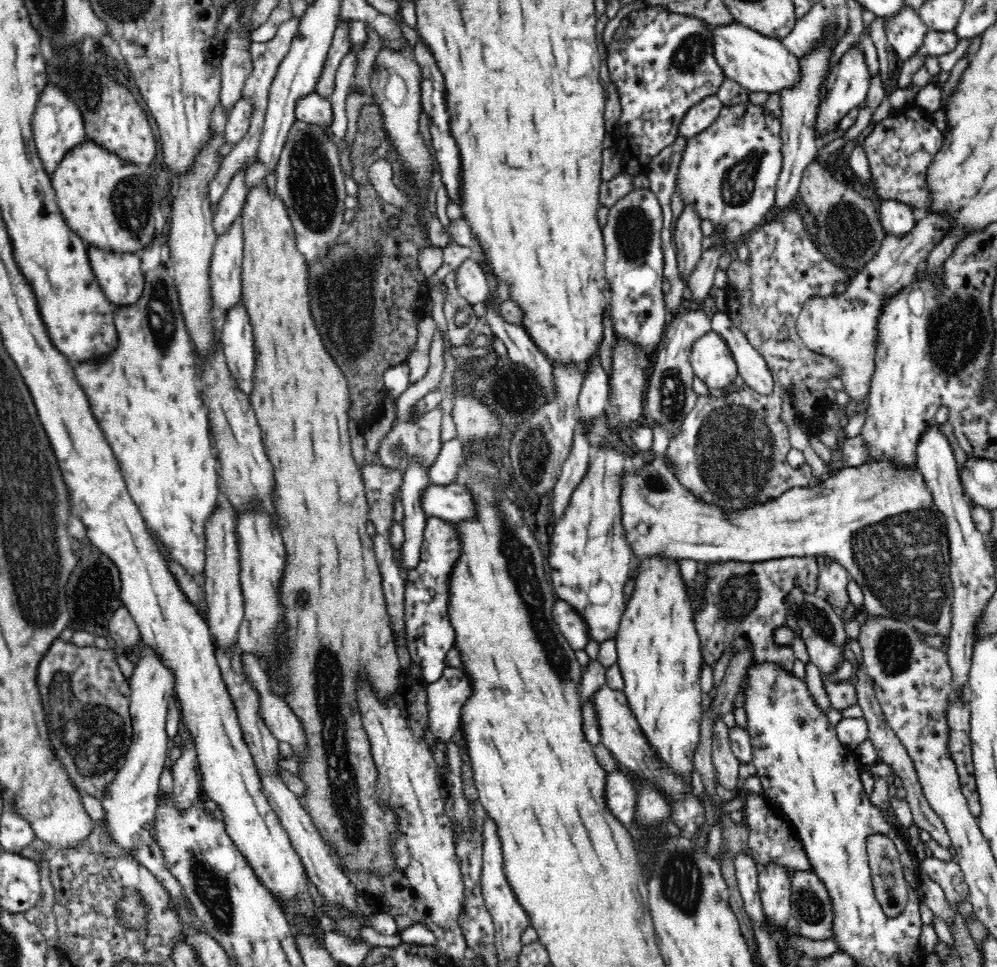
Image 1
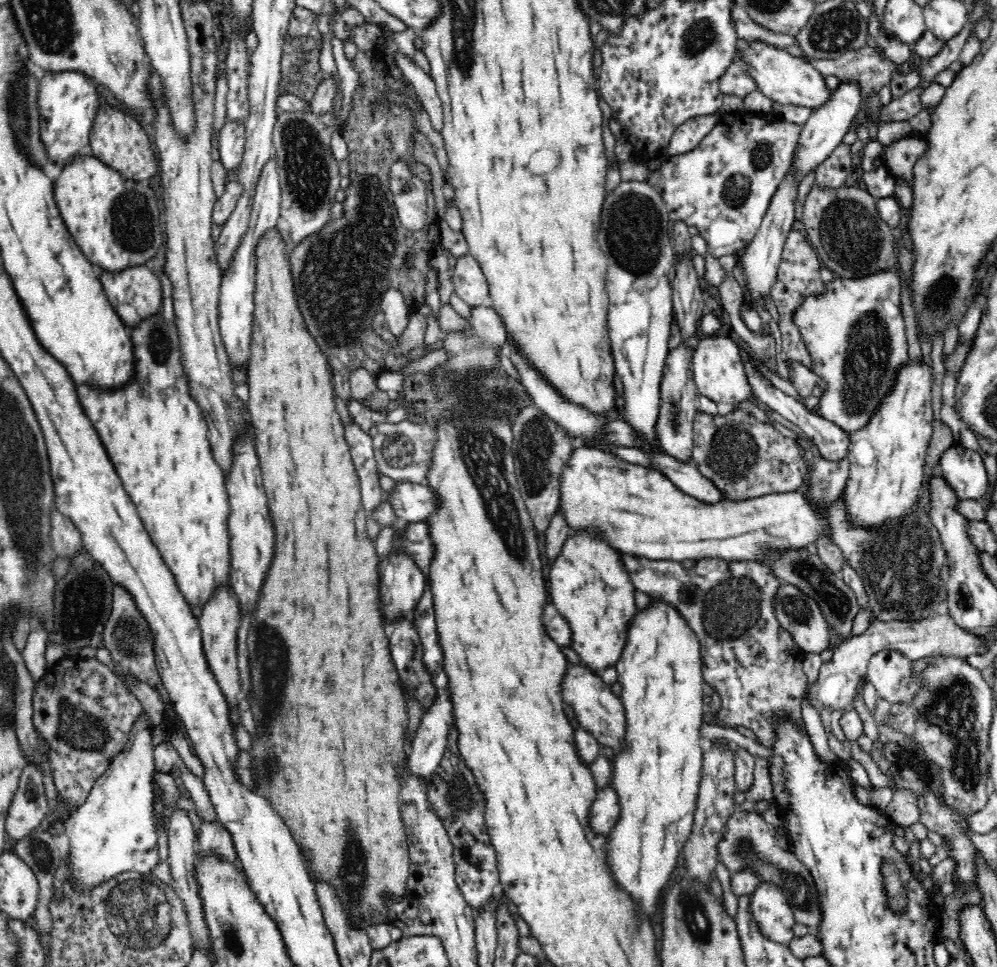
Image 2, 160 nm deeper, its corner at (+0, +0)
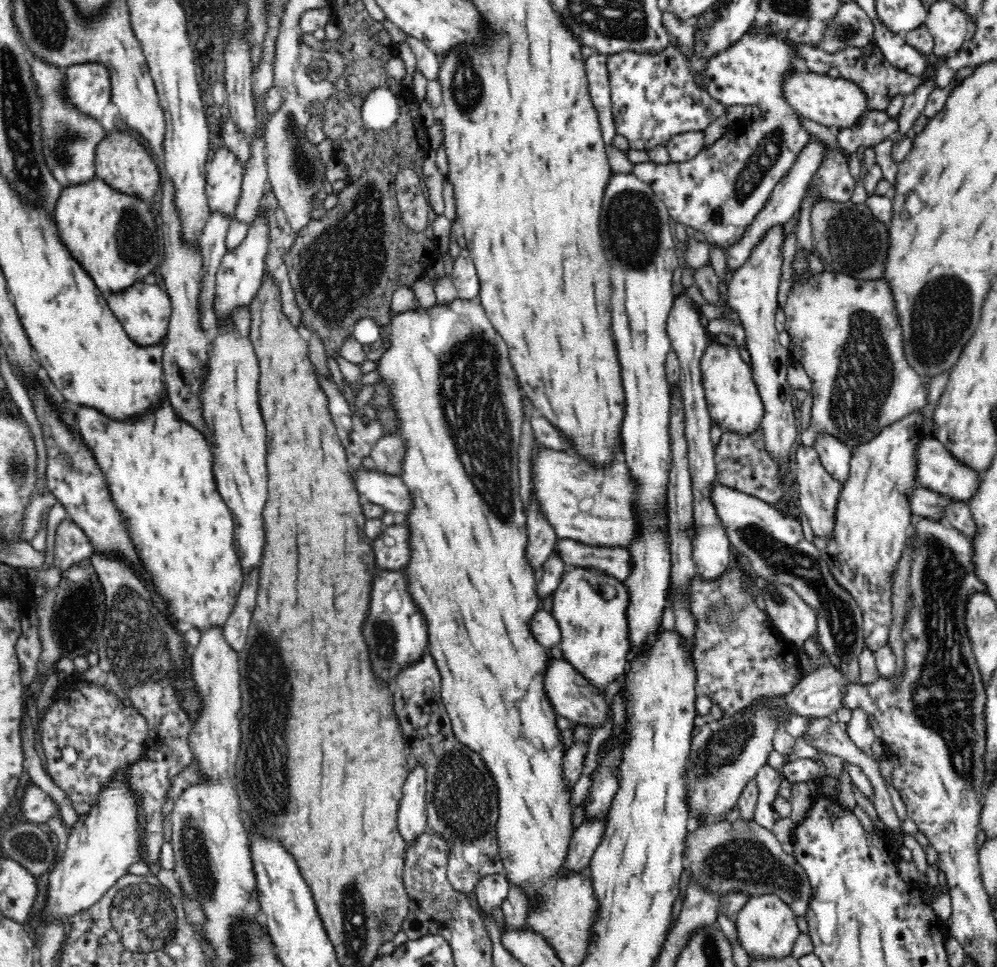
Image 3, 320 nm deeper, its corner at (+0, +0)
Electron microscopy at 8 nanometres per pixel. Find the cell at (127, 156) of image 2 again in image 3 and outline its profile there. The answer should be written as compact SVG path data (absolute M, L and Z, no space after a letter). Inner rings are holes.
M117 129L109 132L104 142L96 149L95 176L120 193L153 202L154 194L158 192L162 183L158 172L158 166L146 152L146 148L132 136Z

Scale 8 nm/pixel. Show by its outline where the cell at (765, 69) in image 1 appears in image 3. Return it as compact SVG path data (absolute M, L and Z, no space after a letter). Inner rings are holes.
M803 69L792 73L783 86L783 91L791 107L802 118L810 119L812 122L824 124L839 131L851 129L861 123L863 116L871 111L866 93L850 80L840 77L830 77Z

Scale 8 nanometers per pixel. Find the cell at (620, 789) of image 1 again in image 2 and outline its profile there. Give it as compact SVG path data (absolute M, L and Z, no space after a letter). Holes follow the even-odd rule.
M608 785L596 794L596 799L588 812L588 825L594 835L608 837L618 816L620 816L619 799L612 786Z

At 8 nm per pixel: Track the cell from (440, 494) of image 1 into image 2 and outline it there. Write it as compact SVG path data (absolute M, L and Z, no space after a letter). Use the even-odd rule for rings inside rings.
M397 482L391 491L384 490L384 500L390 503L403 523L420 523L436 508L436 493L426 484Z

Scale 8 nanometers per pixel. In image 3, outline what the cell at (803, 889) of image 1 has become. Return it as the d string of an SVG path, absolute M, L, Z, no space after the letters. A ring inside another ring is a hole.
M755 820L735 822L722 821L711 825L700 824L690 829L684 840L684 870L688 871L689 884L694 881L700 889L708 893L717 892L723 897L728 893L746 893L748 896L775 894L786 903L797 916L805 916L808 910L812 887L802 866L796 862L793 855L786 854L772 831L760 826Z

